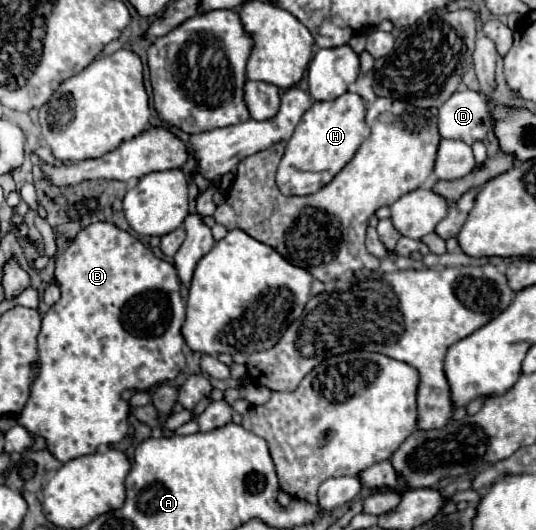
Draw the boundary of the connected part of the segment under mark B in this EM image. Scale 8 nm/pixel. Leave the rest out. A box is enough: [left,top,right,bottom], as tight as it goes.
[17,221,185,463]

